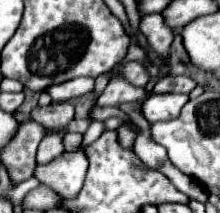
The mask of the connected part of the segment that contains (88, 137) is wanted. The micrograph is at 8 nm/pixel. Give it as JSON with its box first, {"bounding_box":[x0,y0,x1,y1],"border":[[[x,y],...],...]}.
{"bounding_box":[83,122,105,146],"border":[[[91,122],[89,130],[87,130],[87,132],[85,132],[85,136],[83,136],[83,146],[91,144],[93,140],[97,140],[103,132],[105,132],[105,124],[103,124],[103,122]]]}

